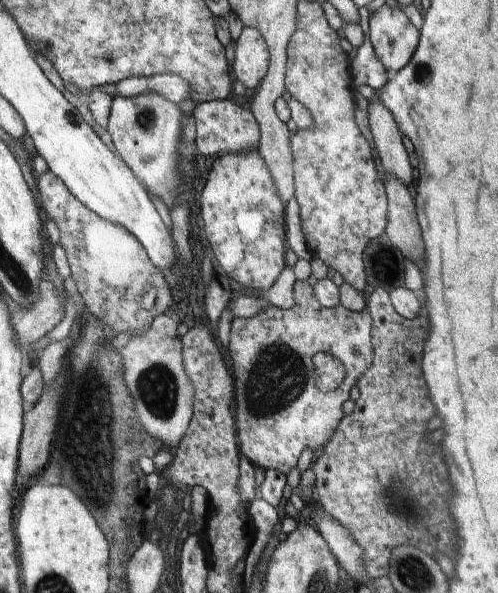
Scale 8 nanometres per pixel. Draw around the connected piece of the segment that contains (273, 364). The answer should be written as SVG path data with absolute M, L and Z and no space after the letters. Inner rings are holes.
M296 282L293 308L282 308L269 305L252 318L235 317L231 322L228 353L233 362L234 384L234 420L236 440L240 454L247 456L254 466L263 469L277 470L289 474L298 466L303 450L319 453L322 447L331 440L339 422L345 416L343 403L349 400L349 392L357 384L363 372L371 366L372 320L369 312L353 312L344 306L337 308L324 307L313 294L313 287L305 282ZM317 352L327 352L341 360L346 368L346 376L340 386L330 392L321 392L315 386L313 362L311 358Z

